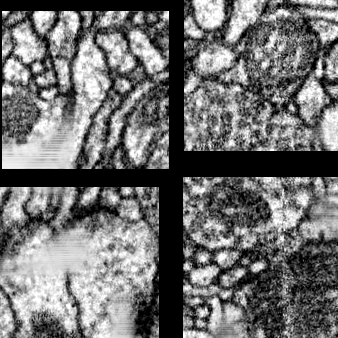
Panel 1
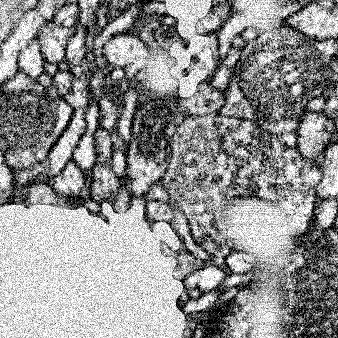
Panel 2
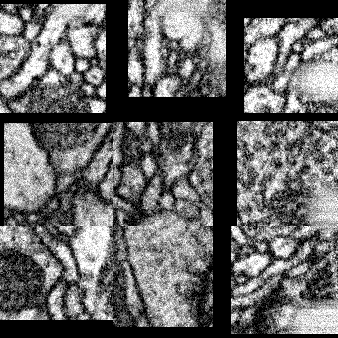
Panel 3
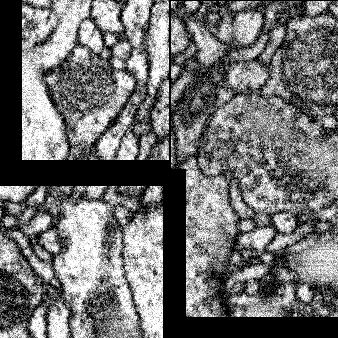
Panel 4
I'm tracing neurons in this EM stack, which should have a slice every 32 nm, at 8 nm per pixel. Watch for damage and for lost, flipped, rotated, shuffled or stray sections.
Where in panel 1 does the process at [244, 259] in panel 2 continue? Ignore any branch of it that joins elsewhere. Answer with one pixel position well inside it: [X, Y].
[228, 259]

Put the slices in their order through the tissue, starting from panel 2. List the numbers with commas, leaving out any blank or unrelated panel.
2, 3, 4, 1

